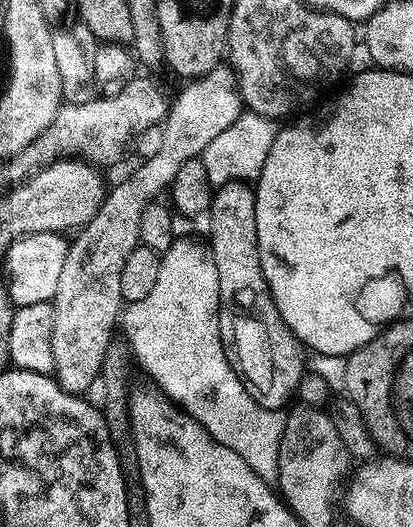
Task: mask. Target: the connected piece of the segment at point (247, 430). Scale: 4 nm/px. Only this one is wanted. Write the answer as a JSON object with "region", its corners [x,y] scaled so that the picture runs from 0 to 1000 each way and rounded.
{"region":[[[419,455],[416,467],[402,474],[387,491],[387,512],[383,514],[383,529],[373,537],[373,545],[358,558],[354,567],[334,567],[332,571],[308,573],[295,586],[295,624],[300,617],[298,638],[317,657],[317,668],[332,694],[339,693],[354,706],[368,713],[368,723],[380,740],[395,746],[409,761],[436,770],[446,782],[465,789],[467,795],[492,810],[496,818],[516,829],[533,844],[557,848],[557,856],[569,856],[571,861],[586,863],[586,871],[596,871],[596,879],[605,879],[605,894],[615,894],[632,905],[637,913],[651,917],[666,915],[668,886],[673,882],[673,841],[680,833],[680,822],[688,816],[690,786],[676,776],[646,776],[634,772],[610,755],[596,742],[588,723],[581,721],[581,712],[569,708],[557,696],[557,689],[542,672],[542,653],[533,641],[533,546],[528,545],[528,507],[518,507],[518,491],[501,463],[482,465],[475,457],[436,457]]]}

